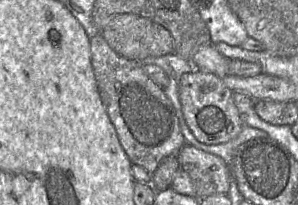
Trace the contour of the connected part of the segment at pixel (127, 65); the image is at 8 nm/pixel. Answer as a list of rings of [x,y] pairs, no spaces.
[[[101,33],[90,38],[90,51],[98,91],[123,150],[132,164],[152,174],[162,159],[177,155],[186,143],[172,102],[147,76],[141,61],[117,54]]]

